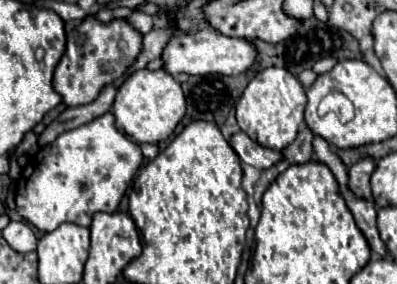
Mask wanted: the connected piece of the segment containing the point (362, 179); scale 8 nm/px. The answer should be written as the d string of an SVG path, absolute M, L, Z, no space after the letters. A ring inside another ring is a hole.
M362 158L356 164L350 166L350 190L358 196L358 198L372 198L370 192L370 174L376 168L376 160L374 158Z

